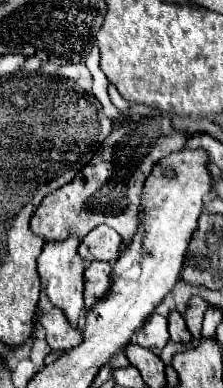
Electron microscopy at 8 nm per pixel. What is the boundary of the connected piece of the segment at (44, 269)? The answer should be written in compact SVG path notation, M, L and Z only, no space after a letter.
M68 237L60 243L46 243L40 257L38 257L38 275L40 281L46 283L46 297L52 301L54 307L62 309L68 323L76 329L80 313L84 309L84 297L82 297L82 273L86 269L86 263L78 257L78 245L80 241L76 237Z

